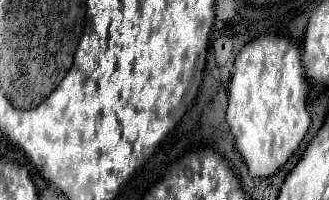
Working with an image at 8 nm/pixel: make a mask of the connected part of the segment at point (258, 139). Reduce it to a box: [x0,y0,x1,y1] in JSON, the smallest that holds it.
[227,35,311,177]

